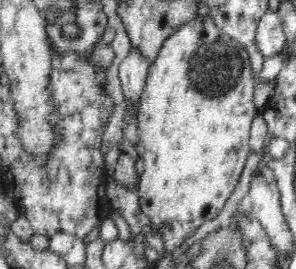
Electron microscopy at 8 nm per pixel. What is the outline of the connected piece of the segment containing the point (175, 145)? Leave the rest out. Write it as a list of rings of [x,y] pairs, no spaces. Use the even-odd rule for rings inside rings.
[[[196,16],[190,22],[184,23],[178,31],[170,35],[162,42],[161,50],[149,65],[146,78],[146,85],[142,92],[142,97],[137,107],[137,131],[140,143],[144,146],[144,172],[138,184],[138,197],[140,198],[140,208],[144,215],[148,215],[151,222],[158,226],[160,237],[158,245],[160,250],[168,253],[180,246],[188,237],[194,233],[207,221],[213,220],[226,205],[228,198],[232,195],[236,185],[240,180],[240,175],[248,159],[249,147],[248,139],[250,135],[250,125],[254,114],[259,109],[254,106],[254,85],[257,78],[250,67],[250,54],[246,47],[231,43],[224,32],[214,23],[212,16]]]

